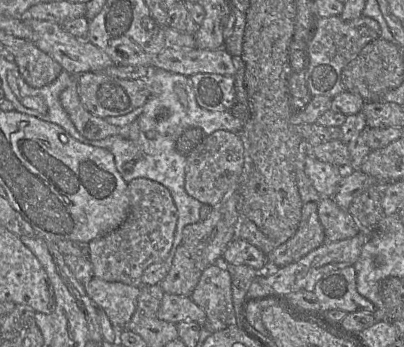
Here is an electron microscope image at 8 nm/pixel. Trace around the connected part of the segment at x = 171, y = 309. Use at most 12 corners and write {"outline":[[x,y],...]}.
{"outline":[[164,293],[159,319],[205,327],[205,312],[190,296]]}

